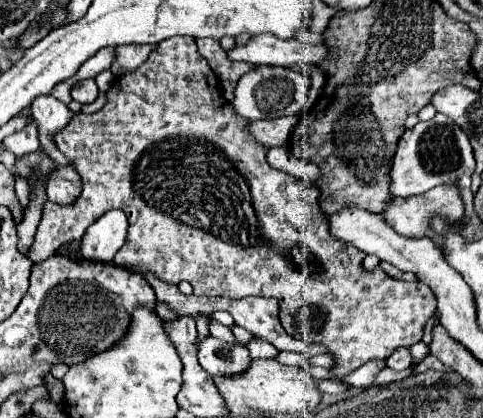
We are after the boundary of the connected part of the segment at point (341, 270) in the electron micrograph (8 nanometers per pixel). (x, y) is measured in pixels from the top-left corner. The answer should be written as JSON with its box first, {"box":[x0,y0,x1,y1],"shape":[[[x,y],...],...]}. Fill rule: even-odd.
{"box":[30,36,436,377],"shape":[[[175,36],[158,43],[158,47],[150,53],[148,61],[142,63],[134,71],[126,71],[124,75],[118,75],[112,81],[106,95],[108,95],[108,103],[104,105],[102,111],[98,111],[94,115],[74,115],[70,119],[70,123],[52,137],[58,151],[62,151],[74,163],[76,171],[80,173],[80,177],[82,177],[82,195],[78,197],[78,201],[74,205],[60,206],[50,201],[45,202],[42,221],[38,225],[36,239],[34,239],[34,245],[30,249],[30,259],[34,263],[48,259],[64,243],[80,241],[82,235],[86,233],[86,229],[98,217],[102,217],[110,209],[120,209],[128,217],[128,237],[126,237],[124,247],[116,253],[114,263],[148,269],[158,279],[174,283],[174,285],[178,285],[180,281],[188,281],[194,287],[194,295],[214,295],[214,297],[228,297],[228,299],[242,299],[242,297],[250,297],[250,295],[254,295],[254,297],[276,297],[278,307],[280,307],[278,317],[280,317],[280,323],[284,327],[284,331],[294,339],[326,345],[328,351],[336,359],[336,367],[332,369],[336,377],[352,373],[354,369],[362,367],[366,361],[388,359],[392,355],[392,351],[396,351],[398,347],[412,347],[414,343],[422,341],[422,329],[424,329],[428,317],[432,317],[436,313],[436,299],[434,299],[432,289],[426,283],[408,283],[408,281],[392,279],[380,267],[376,267],[374,271],[366,271],[362,267],[362,261],[364,261],[366,253],[358,251],[354,245],[342,243],[340,239],[334,239],[330,235],[326,215],[318,207],[318,189],[314,187],[314,183],[304,181],[304,179],[296,179],[296,177],[286,175],[286,173],[282,173],[278,169],[272,169],[268,165],[268,161],[266,161],[268,147],[258,143],[250,135],[248,121],[244,117],[240,117],[234,111],[232,103],[228,103],[220,95],[218,77],[214,75],[214,71],[206,63],[206,59],[202,59],[202,55],[198,53],[193,38]]]}

